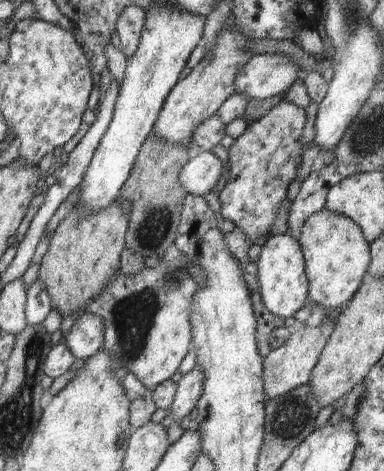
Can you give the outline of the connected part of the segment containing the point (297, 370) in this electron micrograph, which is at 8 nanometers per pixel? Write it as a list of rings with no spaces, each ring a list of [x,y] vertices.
[[[305,322],[291,329],[288,340],[279,348],[271,350],[268,355],[263,358],[261,379],[267,398],[273,399],[299,386],[308,385],[312,376],[312,370],[314,370],[321,350],[326,343],[327,338],[322,335],[320,327],[313,327],[307,325]]]

